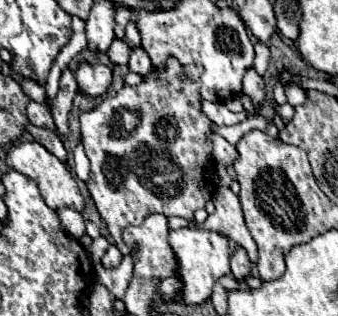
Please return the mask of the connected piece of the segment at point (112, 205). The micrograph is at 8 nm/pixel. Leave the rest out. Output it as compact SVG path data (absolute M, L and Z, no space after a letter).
M169 59L165 67L177 67L177 79L161 73L149 73L139 85L125 85L113 97L103 99L99 107L81 115L81 143L91 161L87 189L123 257L127 255L127 247L121 239L121 231L125 227L141 225L151 213L193 219L193 213L203 209L215 191L211 155L213 143L209 139L213 121L201 109L201 83L197 83L201 71L197 71L197 67L181 67L177 59Z

